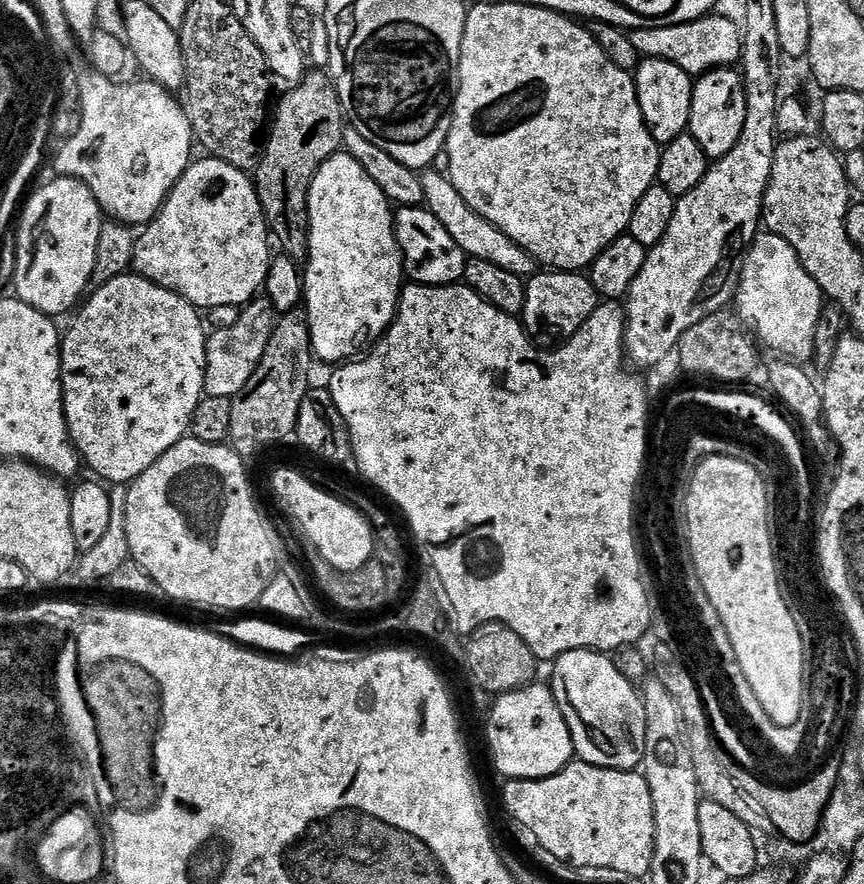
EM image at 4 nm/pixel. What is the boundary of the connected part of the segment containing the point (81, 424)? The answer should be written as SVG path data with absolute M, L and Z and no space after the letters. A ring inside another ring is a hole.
M125 274L101 283L96 289L98 289L96 293L93 291L83 301L84 309L82 304L75 313L76 321L69 326L68 332L66 328L62 336L60 380L64 383L64 415L68 417L70 439L82 457L83 463L89 464L101 476L97 477L109 485L129 485L146 470L150 470L150 466L154 466L154 462L158 462L158 458L162 458L166 450L170 450L179 440L189 435L196 411L206 396L204 379L207 378L207 344L210 336L207 331L204 333L204 324L200 321L201 313L190 301L183 300L177 292L171 292L150 282L145 276Z

